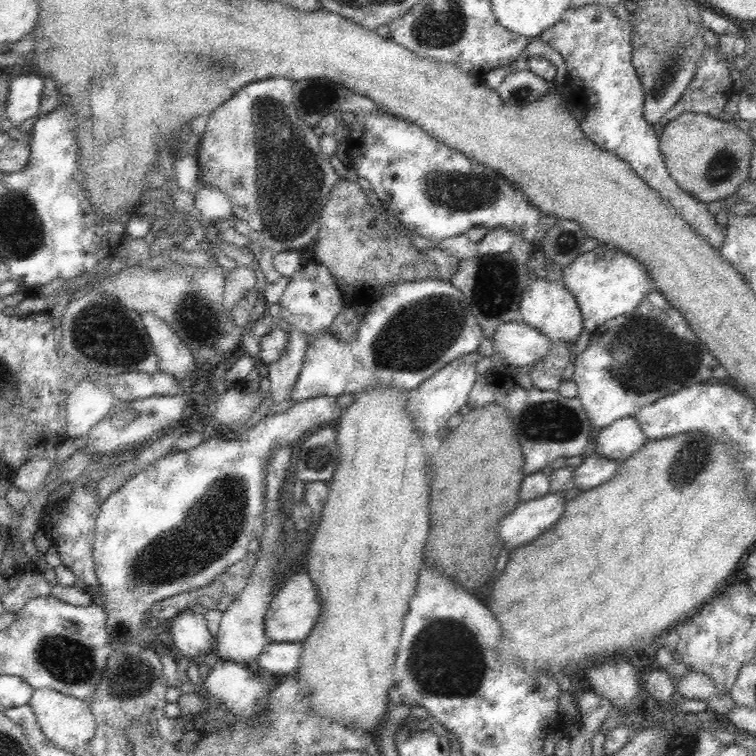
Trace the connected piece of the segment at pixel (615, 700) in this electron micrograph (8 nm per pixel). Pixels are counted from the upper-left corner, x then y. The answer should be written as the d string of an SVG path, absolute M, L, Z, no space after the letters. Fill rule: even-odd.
M618 654L588 670L594 689L616 708L628 708L638 694L640 682L634 666Z

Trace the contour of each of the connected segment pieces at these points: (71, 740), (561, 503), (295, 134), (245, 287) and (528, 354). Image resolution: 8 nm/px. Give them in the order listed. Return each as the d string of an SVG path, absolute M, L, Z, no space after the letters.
M47 686L33 689L32 696L27 702L36 715L38 728L44 737L54 746L73 752L90 742L96 730L95 716L89 704L81 698L74 698L69 694L52 690Z
M550 492L540 498L521 502L498 526L504 547L512 550L544 534L562 517L566 504L567 500L562 494Z
M267 78L243 86L208 115L197 154L203 186L226 193L232 201L234 219L246 220L251 230L258 232L262 250L270 250L273 255L284 251L300 253L317 238L323 206L339 180L329 157L320 150L320 133L296 116L292 94L288 78Z
M238 264L232 272L226 273L224 285L224 312L231 314L232 308L236 306L238 300L242 300L248 290L252 290L256 285L256 267L252 264Z
M523 321L498 324L492 340L494 352L499 352L508 366L522 369L538 363L554 344L538 329Z

